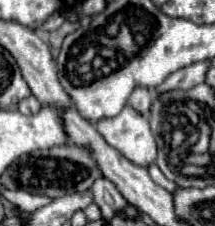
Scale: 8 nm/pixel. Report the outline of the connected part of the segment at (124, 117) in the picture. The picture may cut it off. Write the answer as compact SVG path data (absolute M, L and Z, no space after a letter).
M125 106L115 118L101 118L95 128L107 144L139 166L149 166L157 156L157 146L149 130L147 116L131 110L131 106Z

